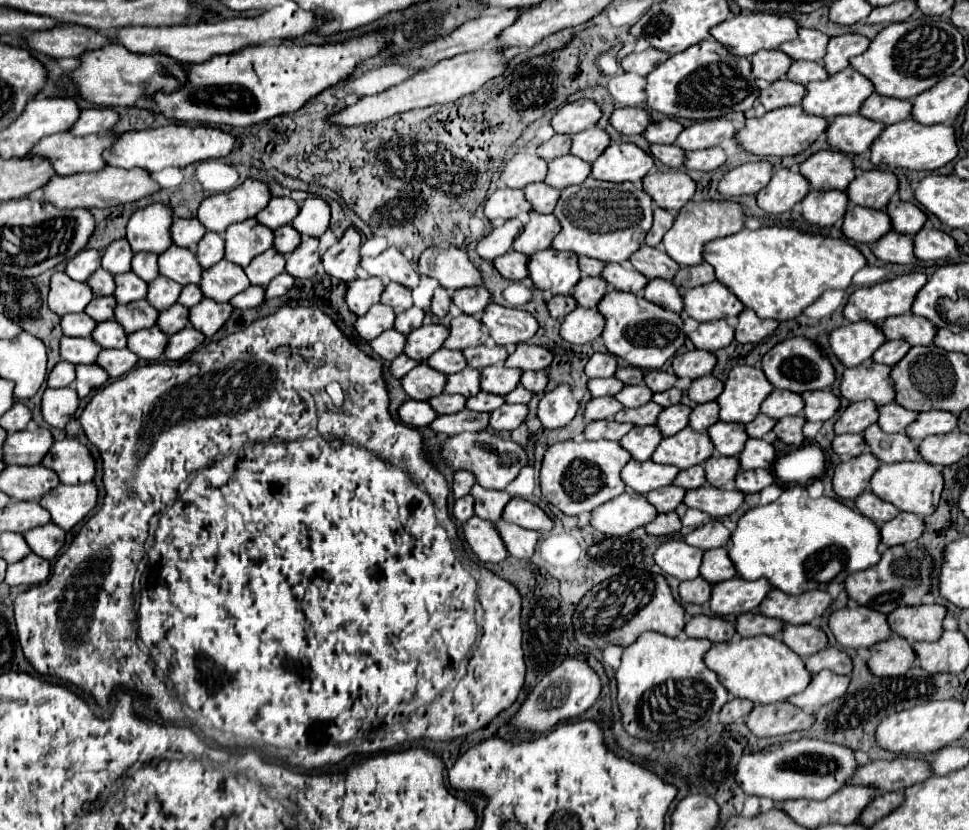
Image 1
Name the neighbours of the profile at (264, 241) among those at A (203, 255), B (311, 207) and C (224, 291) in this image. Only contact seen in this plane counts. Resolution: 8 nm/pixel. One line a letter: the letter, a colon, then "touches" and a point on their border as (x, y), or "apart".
A: touches (224, 246)
B: apart
C: touches (233, 263)

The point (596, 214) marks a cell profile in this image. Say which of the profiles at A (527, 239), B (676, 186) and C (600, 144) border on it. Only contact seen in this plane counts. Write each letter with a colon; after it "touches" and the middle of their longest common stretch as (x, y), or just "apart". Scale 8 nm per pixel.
A: touches (557, 224)
B: touches (647, 194)
C: apart

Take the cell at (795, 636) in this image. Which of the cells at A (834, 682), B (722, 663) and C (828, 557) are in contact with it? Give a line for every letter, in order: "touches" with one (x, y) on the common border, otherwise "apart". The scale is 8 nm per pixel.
A: apart
B: touches (791, 649)
C: apart

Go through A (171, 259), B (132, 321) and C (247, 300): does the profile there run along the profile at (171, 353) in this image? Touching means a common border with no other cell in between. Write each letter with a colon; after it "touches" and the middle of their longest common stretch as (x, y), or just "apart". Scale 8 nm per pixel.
A: apart
B: apart
C: apart

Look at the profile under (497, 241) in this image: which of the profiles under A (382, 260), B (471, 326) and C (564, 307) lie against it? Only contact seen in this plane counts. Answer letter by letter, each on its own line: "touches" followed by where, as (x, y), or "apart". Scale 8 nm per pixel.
A: apart
B: apart
C: apart

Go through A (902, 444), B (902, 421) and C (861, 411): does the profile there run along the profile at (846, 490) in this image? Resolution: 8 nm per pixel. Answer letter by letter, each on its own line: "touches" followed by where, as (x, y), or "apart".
A: touches (873, 455)
B: apart
C: apart

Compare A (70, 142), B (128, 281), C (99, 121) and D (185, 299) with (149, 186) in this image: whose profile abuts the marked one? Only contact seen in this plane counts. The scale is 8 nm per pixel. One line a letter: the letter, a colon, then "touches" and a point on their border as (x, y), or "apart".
A: touches (80, 172)
B: apart
C: apart
D: apart

